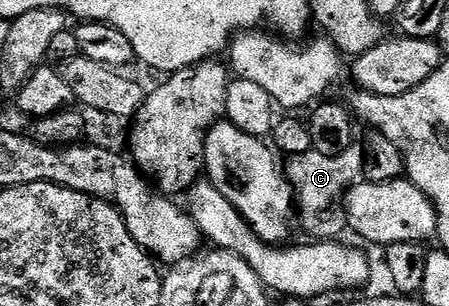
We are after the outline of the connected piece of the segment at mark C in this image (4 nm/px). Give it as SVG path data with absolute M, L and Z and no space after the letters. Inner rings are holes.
M357 143L343 151L343 155L323 155L312 148L303 155L288 158L283 172L293 187L299 215L303 217L306 231L313 236L310 238L337 239L342 236L341 232L346 232L347 221L339 215L339 202L350 187L362 180L366 164L365 150Z

